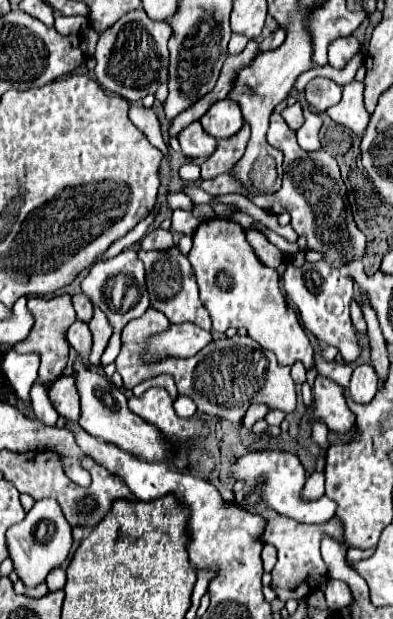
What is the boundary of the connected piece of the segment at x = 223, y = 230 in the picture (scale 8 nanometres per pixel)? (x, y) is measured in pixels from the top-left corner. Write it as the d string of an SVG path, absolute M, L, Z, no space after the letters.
M201 222L197 232L193 234L193 248L189 252L189 260L197 276L201 302L211 314L215 332L245 328L253 340L257 340L263 348L275 352L281 366L293 366L295 362L303 362L307 370L315 368L309 336L305 334L295 310L279 288L277 270L267 268L257 260L253 248L245 240L243 228L237 222Z

